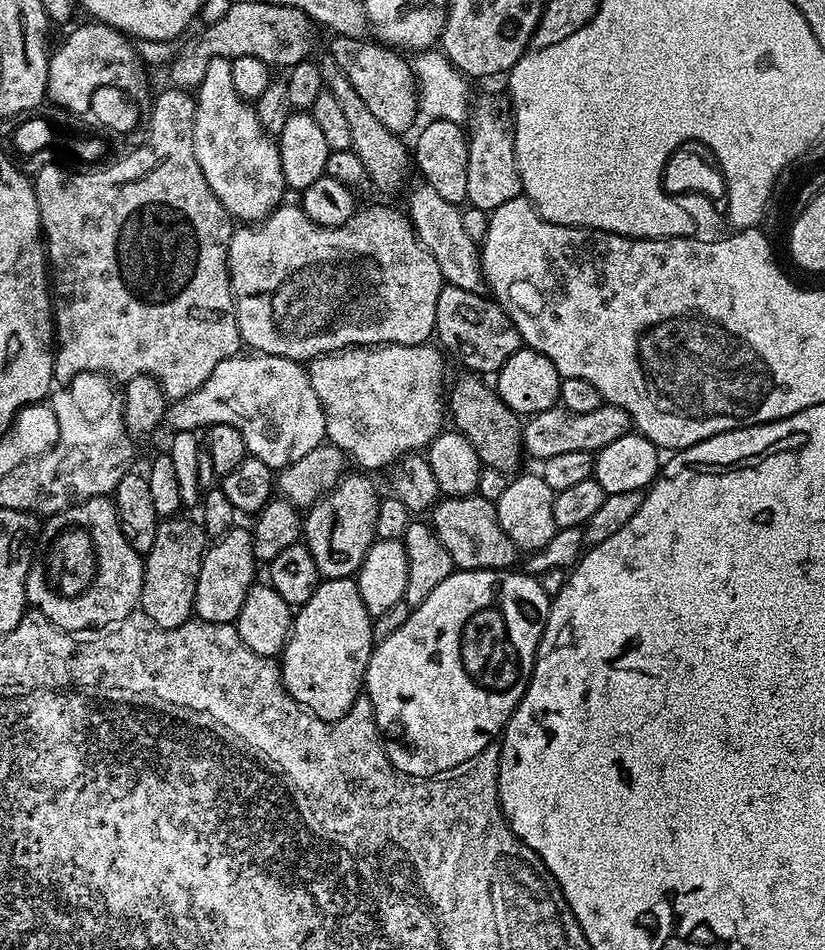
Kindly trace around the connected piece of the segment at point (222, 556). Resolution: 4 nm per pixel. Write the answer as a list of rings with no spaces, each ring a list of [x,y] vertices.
[[[233,526],[221,536],[215,537],[204,549],[202,570],[198,570],[198,586],[194,590],[195,619],[215,624],[235,624],[238,614],[242,610],[242,602],[246,602],[246,594],[251,590],[252,585],[257,583],[256,567],[258,567],[258,561],[254,554],[252,533],[247,527],[244,529]]]

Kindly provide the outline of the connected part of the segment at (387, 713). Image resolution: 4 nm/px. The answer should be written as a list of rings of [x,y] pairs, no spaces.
[[[480,568],[477,572],[453,570],[450,578],[446,578],[446,582],[437,586],[430,594],[430,598],[426,598],[426,602],[413,608],[410,618],[406,618],[406,622],[402,622],[402,626],[398,626],[398,630],[394,630],[394,634],[390,634],[390,638],[379,641],[373,647],[372,657],[364,675],[363,691],[374,706],[374,718],[380,735],[387,741],[384,746],[386,754],[398,771],[405,772],[408,776],[426,776],[429,778],[440,778],[445,774],[455,773],[483,754],[486,746],[493,744],[497,737],[503,733],[504,727],[508,724],[512,712],[518,706],[518,702],[532,677],[532,671],[536,665],[536,651],[544,633],[550,603],[550,592],[547,592],[536,581],[539,579],[535,575],[524,570],[516,571],[489,570],[487,568]]]

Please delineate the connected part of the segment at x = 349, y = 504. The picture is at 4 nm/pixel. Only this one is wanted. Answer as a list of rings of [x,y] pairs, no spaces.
[[[341,475],[339,482],[307,509],[302,520],[303,543],[307,544],[321,577],[326,580],[355,577],[376,539],[381,493],[376,493],[376,488],[368,477],[371,475],[348,475]]]

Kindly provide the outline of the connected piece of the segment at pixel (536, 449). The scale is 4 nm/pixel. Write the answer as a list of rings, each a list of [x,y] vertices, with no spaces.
[[[601,403],[598,410],[586,410],[586,414],[572,412],[569,408],[557,406],[550,410],[542,410],[536,416],[527,417],[522,424],[522,448],[528,452],[537,462],[543,462],[554,458],[554,454],[570,454],[570,450],[579,452],[597,453],[600,449],[610,446],[610,442],[618,442],[618,438],[629,435],[633,422],[626,412],[613,404]]]

